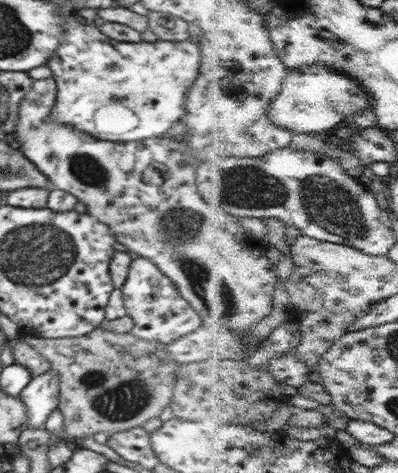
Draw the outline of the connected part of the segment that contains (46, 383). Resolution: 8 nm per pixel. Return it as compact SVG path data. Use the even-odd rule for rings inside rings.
M53 370L31 379L18 396L27 406L25 429L45 429L49 414L59 406L59 392L59 376Z

